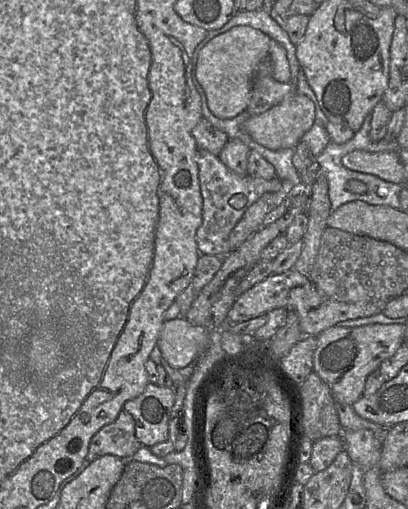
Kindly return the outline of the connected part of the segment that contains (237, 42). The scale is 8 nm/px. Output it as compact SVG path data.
M237 26L215 37L201 50L194 66L194 81L204 90L208 107L216 117L232 119L248 108L258 69L269 57L270 39L250 26Z

